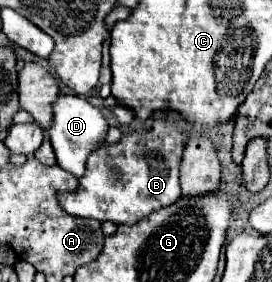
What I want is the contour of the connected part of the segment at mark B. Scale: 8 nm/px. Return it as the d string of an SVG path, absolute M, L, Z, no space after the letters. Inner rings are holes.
M164 112L164 116L156 114L156 118L154 118L154 126L150 130L126 132L120 138L120 142L110 144L110 146L102 146L96 152L92 152L88 156L88 162L86 162L86 174L82 178L78 178L78 188L72 190L72 192L58 192L60 206L68 214L74 214L74 216L80 216L80 218L94 218L94 220L100 220L100 222L110 220L114 224L134 224L134 222L146 218L152 210L174 204L182 194L180 192L180 180L178 180L178 176L180 176L178 166L180 166L182 152L184 152L184 146L186 146L186 136L178 130L176 122L170 122L166 118L166 112ZM112 166L118 168L122 172L122 176L120 176L120 182L116 182L116 186L112 188L114 196L108 196L108 168L112 168Z

